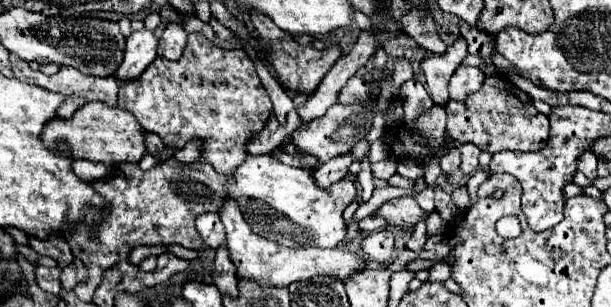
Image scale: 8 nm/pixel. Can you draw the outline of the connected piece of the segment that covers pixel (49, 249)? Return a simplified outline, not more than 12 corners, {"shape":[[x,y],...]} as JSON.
{"shape":[[35,241],[31,247],[39,255],[53,257],[59,267],[75,261],[67,241]]}

